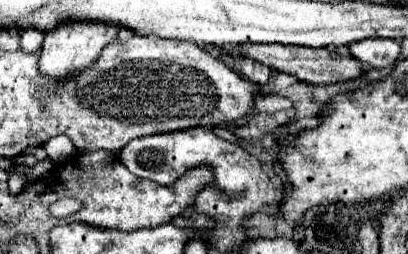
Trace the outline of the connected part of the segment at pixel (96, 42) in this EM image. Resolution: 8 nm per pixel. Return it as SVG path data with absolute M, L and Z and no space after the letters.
M70 20L62 22L54 30L46 32L42 52L40 52L40 70L44 76L50 78L64 78L72 70L84 70L86 66L92 66L92 62L98 60L98 54L102 48L114 40L118 34L118 28L104 26L100 22L88 22L88 20Z

